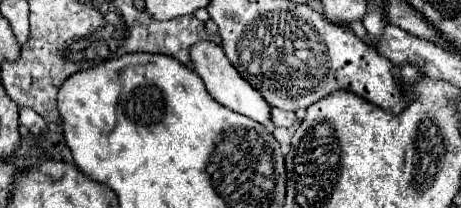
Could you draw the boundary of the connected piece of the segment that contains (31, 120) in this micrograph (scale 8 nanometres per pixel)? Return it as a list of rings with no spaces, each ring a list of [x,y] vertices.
[[[20,107],[20,123],[26,125],[30,133],[42,133],[46,127],[44,119],[30,107]]]

